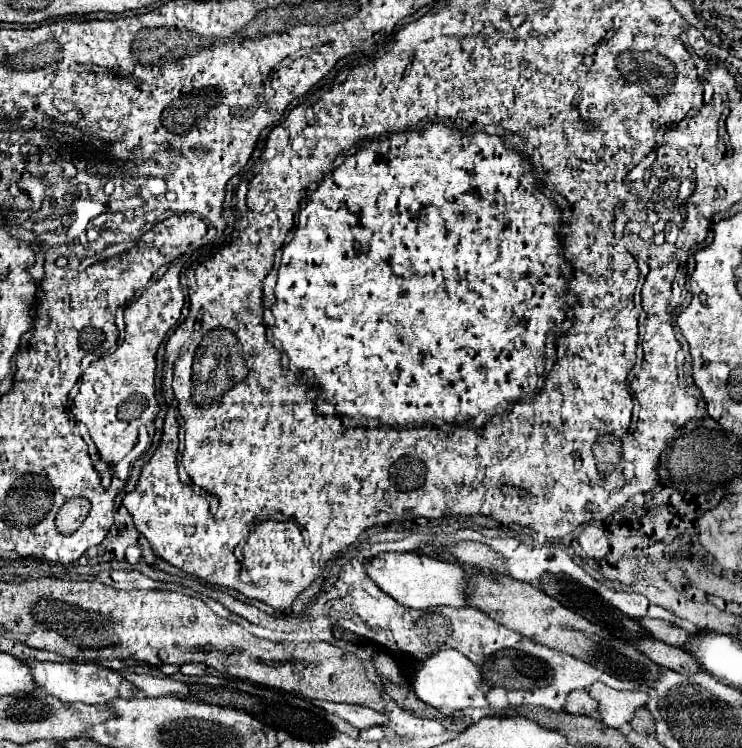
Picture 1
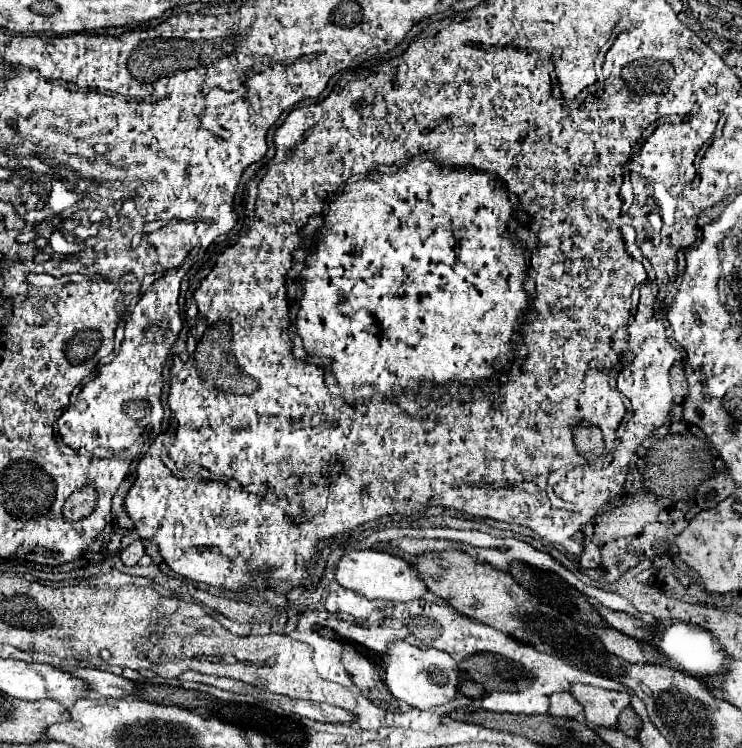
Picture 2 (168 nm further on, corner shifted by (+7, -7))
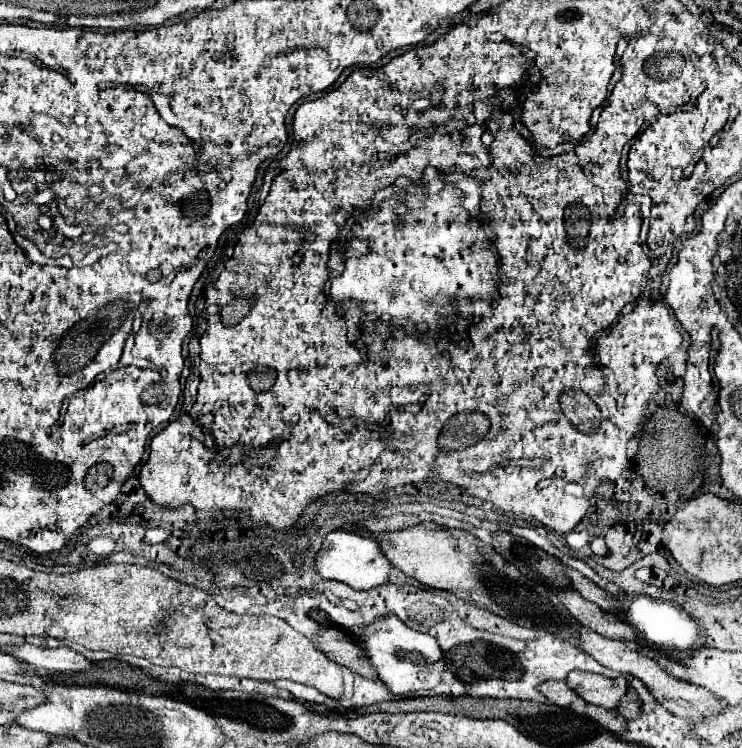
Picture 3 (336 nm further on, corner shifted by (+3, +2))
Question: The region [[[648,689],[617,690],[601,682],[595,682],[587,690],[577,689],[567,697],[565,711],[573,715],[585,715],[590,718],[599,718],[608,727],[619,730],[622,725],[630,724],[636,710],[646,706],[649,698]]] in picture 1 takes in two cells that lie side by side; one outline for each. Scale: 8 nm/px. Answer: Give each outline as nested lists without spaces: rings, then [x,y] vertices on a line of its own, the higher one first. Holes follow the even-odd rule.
[[[601,682],[593,683],[587,691],[599,704],[599,719],[617,730],[626,723],[630,724],[636,710],[646,706],[649,698],[648,689],[622,691]]]
[[[577,689],[567,697],[565,711],[573,715],[585,715],[590,718],[599,718],[599,704],[588,694],[587,690]]]

